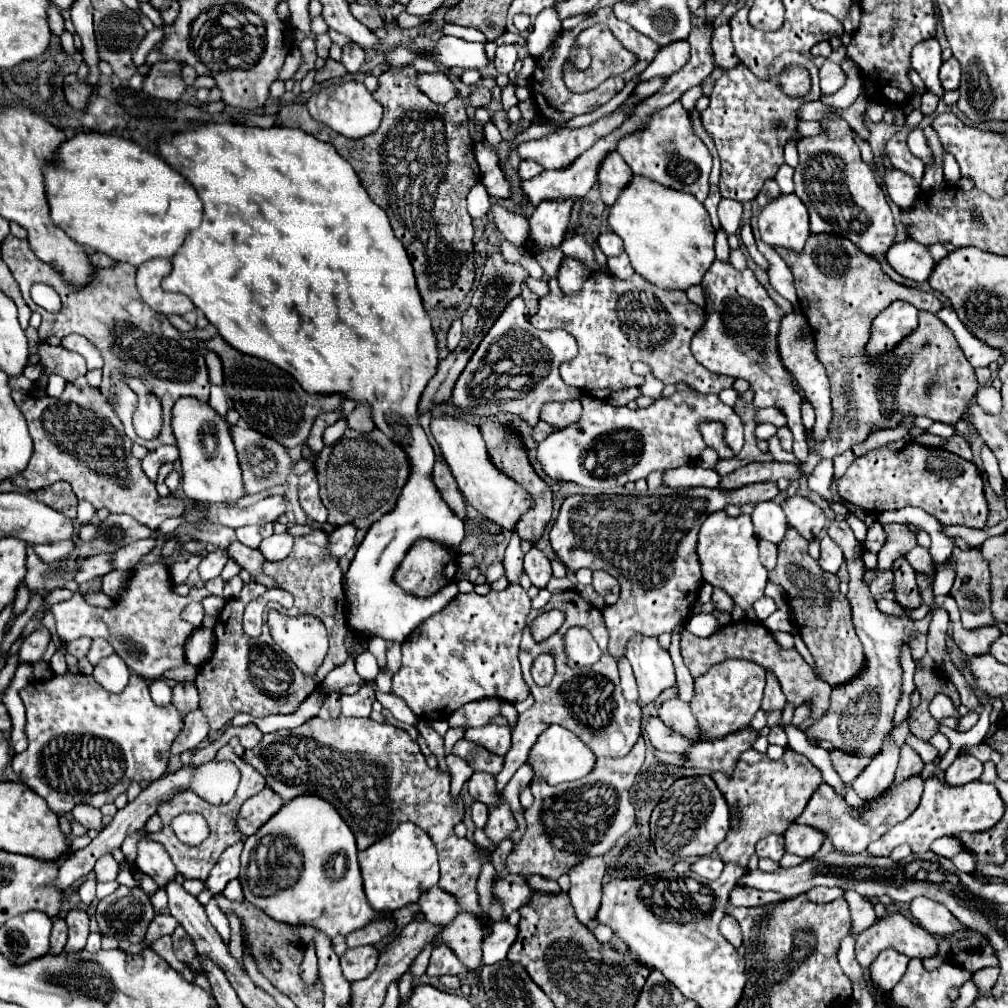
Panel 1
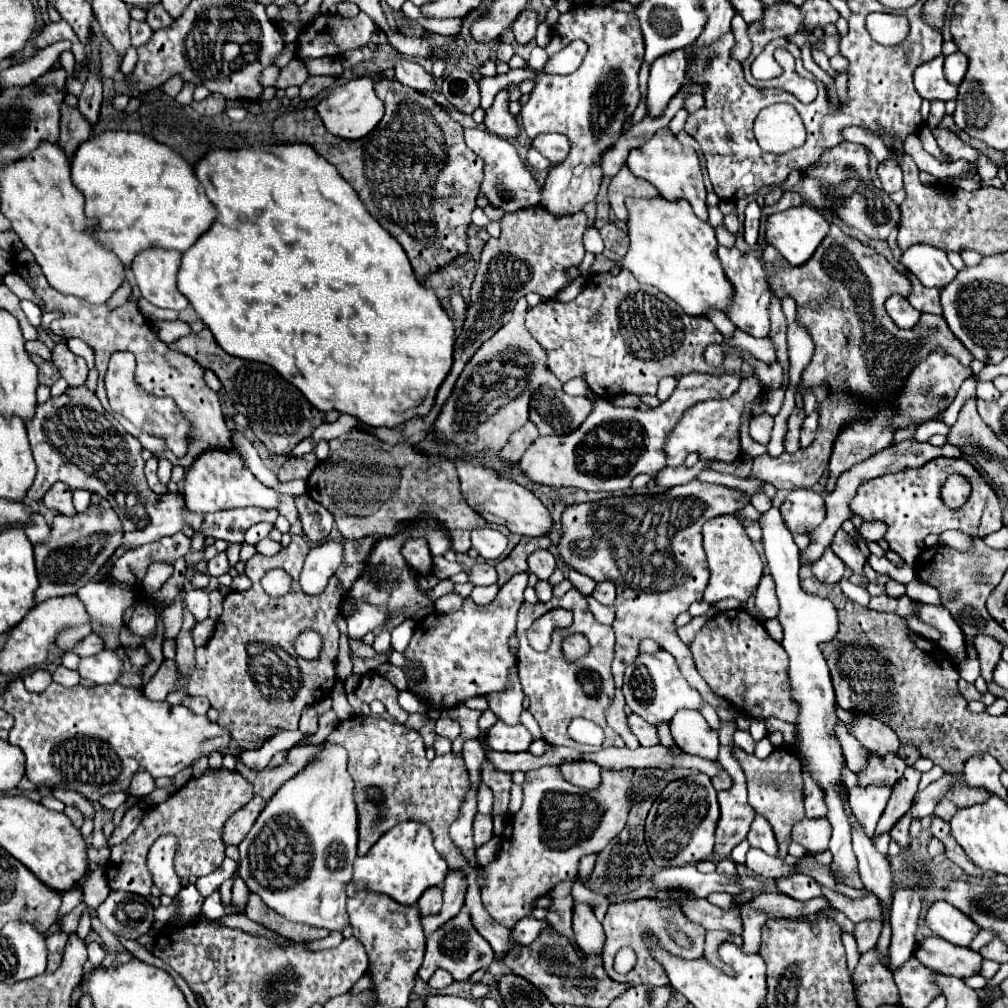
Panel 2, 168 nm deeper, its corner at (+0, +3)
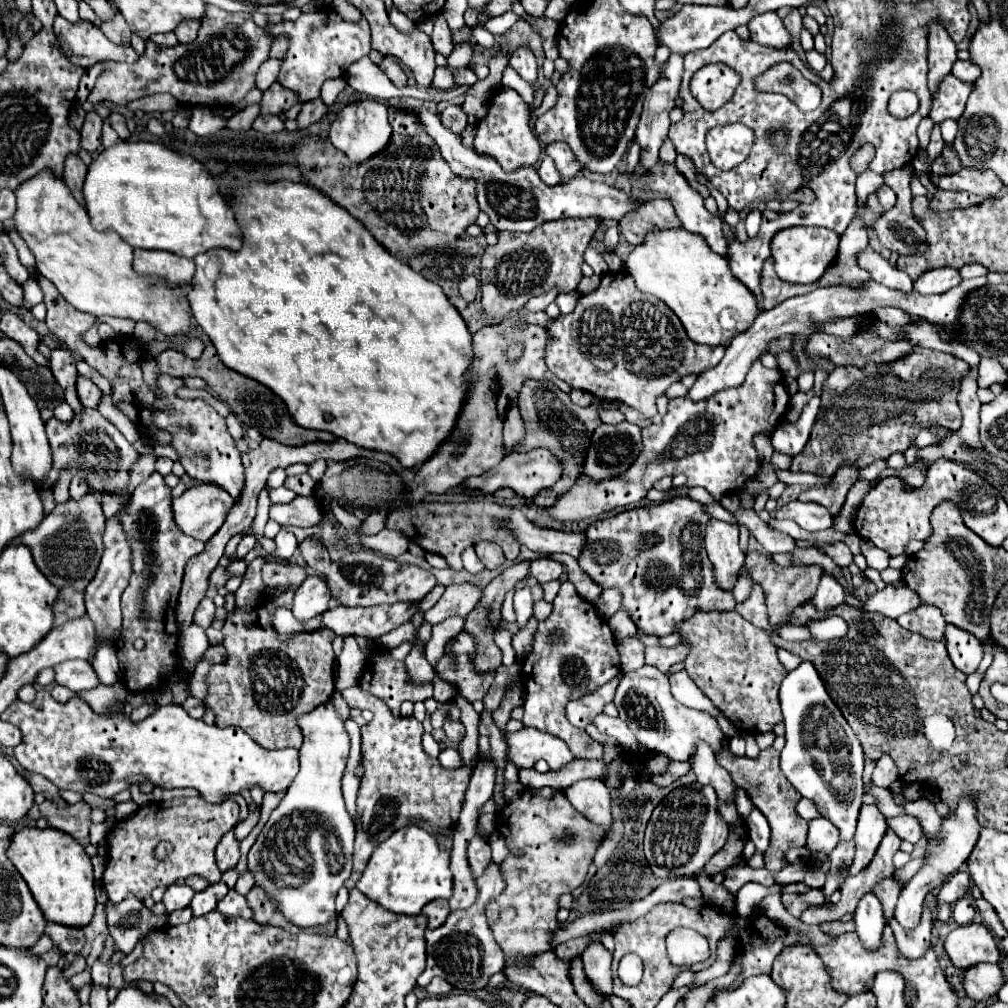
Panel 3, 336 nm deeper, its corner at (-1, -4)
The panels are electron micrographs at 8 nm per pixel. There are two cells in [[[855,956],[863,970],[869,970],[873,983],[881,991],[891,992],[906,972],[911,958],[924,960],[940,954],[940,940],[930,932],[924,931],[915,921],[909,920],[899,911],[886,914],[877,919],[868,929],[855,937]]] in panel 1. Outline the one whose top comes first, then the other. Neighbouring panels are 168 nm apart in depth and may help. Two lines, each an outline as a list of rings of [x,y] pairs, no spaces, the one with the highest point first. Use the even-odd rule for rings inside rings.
[[[899,911],[886,914],[885,917],[877,919],[868,929],[861,931],[855,937],[855,956],[858,964],[863,970],[869,970],[873,960],[880,955],[880,952],[887,950],[890,947],[895,947],[898,952],[907,956],[907,958],[918,958],[924,960],[925,958],[932,958],[940,954],[940,940],[936,939],[930,932],[924,931],[915,921],[909,920]]]
[[[895,947],[883,950],[869,968],[873,983],[877,984],[881,991],[891,992],[902,979],[910,960]]]

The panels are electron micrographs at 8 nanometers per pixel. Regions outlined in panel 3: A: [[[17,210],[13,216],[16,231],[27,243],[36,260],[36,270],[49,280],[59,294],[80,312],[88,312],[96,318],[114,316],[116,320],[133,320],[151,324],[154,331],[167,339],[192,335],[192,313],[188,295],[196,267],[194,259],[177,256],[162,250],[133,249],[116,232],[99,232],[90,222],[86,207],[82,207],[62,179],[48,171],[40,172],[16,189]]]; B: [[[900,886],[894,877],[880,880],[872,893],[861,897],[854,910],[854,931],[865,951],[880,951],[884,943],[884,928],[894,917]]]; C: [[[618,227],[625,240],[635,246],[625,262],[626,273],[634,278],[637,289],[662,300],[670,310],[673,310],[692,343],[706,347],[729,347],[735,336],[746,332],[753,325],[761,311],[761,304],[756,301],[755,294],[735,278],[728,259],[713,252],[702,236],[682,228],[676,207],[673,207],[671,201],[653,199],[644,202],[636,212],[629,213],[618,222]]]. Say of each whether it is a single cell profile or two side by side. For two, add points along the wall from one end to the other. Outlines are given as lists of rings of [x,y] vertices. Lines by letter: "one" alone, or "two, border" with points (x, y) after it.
A: two, border (134, 249), (132, 268), (135, 271), (141, 274), (157, 275), (175, 284), (190, 282)
B: two, border (872, 892), (879, 900), (883, 914), (888, 920)
C: two, border (681, 228), (652, 230), (641, 243), (635, 246)

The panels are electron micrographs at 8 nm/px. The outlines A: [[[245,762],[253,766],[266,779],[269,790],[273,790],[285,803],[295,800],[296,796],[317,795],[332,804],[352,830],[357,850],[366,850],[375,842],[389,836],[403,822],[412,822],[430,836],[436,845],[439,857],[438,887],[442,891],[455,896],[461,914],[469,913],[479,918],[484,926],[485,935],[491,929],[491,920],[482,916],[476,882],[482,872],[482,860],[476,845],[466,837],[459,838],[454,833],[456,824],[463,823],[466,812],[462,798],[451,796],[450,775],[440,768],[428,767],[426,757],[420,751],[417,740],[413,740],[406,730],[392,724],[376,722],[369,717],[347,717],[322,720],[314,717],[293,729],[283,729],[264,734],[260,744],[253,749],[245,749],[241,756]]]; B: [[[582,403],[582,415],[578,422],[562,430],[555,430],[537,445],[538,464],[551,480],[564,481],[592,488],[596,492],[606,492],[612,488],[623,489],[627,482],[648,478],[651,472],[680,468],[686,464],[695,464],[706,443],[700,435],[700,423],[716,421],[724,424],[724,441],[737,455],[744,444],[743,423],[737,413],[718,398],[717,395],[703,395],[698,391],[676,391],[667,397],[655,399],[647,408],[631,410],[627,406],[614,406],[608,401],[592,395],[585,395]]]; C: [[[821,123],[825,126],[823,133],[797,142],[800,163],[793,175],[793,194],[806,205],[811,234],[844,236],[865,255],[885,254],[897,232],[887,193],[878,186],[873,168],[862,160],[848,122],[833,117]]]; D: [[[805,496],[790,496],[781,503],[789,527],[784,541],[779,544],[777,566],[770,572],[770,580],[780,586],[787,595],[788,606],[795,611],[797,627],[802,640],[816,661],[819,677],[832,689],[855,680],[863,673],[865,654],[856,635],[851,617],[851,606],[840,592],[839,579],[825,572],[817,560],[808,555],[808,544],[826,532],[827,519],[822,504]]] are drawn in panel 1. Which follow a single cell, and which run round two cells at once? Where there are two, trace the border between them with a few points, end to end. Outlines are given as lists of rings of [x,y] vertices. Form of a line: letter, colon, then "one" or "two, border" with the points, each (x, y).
A: one
B: one
C: one
D: two, border (789, 527), (791, 526), (808, 543)

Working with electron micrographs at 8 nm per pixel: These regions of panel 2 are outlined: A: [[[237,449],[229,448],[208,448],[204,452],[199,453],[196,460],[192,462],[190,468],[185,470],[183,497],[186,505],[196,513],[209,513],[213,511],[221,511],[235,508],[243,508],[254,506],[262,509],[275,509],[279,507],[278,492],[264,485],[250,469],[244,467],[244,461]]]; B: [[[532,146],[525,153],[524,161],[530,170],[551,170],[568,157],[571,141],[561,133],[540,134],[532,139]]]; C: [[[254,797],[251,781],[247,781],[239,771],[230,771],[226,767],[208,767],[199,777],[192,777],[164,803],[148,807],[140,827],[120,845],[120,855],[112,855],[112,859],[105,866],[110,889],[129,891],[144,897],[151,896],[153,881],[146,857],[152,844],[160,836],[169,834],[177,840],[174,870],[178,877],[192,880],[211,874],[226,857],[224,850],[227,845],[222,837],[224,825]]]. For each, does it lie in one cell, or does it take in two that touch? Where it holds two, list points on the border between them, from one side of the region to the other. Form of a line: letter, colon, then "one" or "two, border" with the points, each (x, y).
A: one
B: two, border (531, 148), (535, 148), (552, 166)
C: one

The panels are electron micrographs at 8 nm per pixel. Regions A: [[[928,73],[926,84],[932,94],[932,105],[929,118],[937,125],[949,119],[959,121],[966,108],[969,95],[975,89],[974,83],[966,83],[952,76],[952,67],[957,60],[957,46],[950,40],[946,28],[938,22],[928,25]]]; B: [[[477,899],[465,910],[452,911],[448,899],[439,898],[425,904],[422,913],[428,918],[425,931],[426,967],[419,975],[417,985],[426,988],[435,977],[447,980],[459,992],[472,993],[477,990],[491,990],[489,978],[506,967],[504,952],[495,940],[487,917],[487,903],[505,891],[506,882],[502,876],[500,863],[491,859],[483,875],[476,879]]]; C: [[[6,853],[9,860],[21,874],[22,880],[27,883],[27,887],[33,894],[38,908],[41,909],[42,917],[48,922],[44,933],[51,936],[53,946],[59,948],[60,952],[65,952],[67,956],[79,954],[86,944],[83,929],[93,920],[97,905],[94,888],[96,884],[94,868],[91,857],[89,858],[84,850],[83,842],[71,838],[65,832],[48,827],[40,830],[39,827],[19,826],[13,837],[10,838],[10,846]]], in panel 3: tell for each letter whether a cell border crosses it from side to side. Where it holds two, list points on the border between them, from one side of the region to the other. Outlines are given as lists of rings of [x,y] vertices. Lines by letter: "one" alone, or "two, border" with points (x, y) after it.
A: two, border (951, 73), (940, 83), (936, 92), (932, 95)
B: two, border (451, 910), (438, 927), (428, 929)
C: two, border (48, 922), (53, 921), (69, 927), (79, 927), (82, 929)

